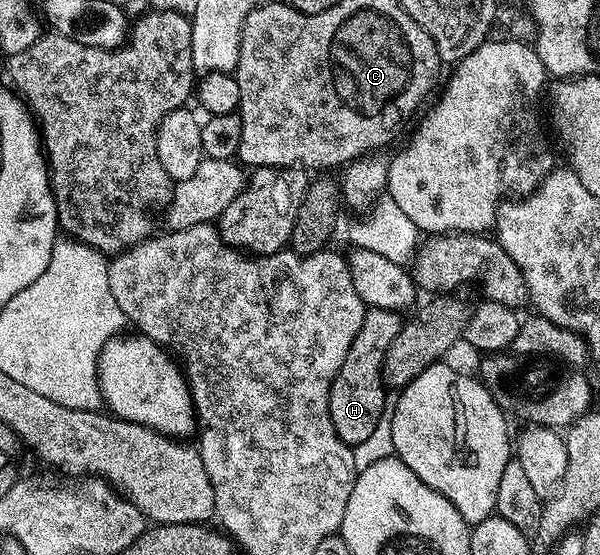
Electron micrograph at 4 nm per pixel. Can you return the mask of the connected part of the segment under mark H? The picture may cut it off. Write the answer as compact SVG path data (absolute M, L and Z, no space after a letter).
M367 308L364 323L356 339L352 339L348 355L344 355L340 380L334 381L330 388L330 418L336 435L345 445L353 447L368 439L380 423L382 413L388 409L388 389L382 380L382 364L403 324L401 312Z

